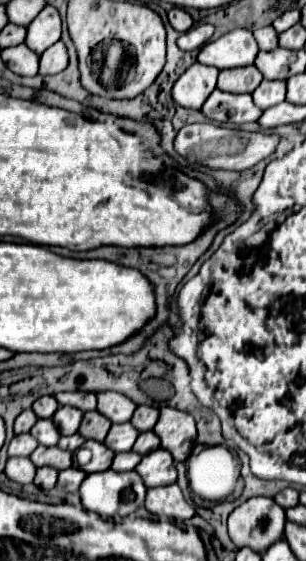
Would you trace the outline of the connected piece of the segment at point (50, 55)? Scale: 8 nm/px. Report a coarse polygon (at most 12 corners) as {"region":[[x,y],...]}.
{"region":[[54,43],[40,57],[40,73],[56,75],[68,67],[68,49]]}

